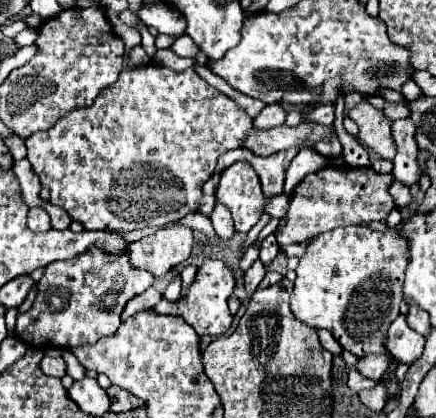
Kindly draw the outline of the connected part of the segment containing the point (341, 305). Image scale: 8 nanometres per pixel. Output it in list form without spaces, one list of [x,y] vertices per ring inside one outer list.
[[[348,225],[316,237],[296,267],[298,277],[294,281],[294,291],[290,297],[290,309],[294,317],[314,329],[328,329],[344,349],[358,357],[364,357],[368,353],[384,353],[386,329],[400,315],[398,309],[404,301],[402,283],[410,261],[410,241],[400,233],[398,227],[400,225],[388,227],[386,231],[370,231],[368,227]]]

